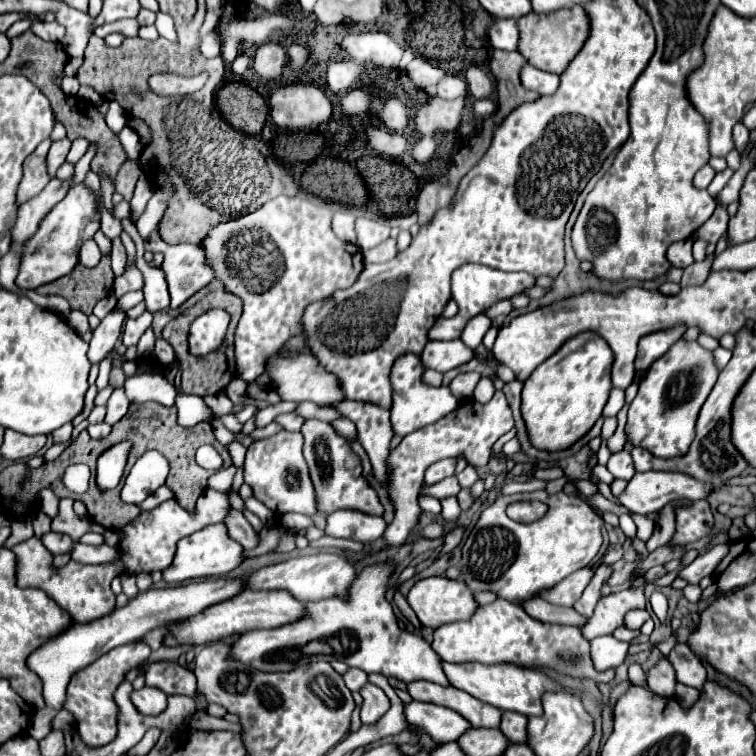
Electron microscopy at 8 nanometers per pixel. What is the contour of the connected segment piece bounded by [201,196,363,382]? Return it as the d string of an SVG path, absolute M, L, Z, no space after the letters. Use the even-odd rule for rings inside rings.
M279 196L267 200L251 214L215 224L201 240L215 278L243 300L243 316L235 334L235 358L241 380L251 382L263 374L269 358L289 338L303 332L301 318L309 304L327 300L335 290L345 290L359 278L363 256L357 246L335 236L331 216L329 208L315 208L313 202L301 196ZM293 314L299 318L293 318ZM291 320L293 324L287 324Z

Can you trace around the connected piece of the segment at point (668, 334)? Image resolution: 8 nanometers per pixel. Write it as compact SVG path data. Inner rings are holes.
M677 324L677 326L671 326L667 330L657 330L657 332L651 332L651 334L643 336L639 340L639 352L637 352L637 358L635 358L635 370L637 372L647 370L653 360L663 356L663 352L667 352L671 348L671 344L675 344L675 340L685 334L685 330L687 330L685 324Z

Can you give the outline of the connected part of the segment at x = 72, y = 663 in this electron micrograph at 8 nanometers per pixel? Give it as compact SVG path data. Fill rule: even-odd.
M219 578L219 580L203 580L203 582L183 584L183 586L169 586L169 588L139 592L137 598L129 600L123 608L115 608L115 612L105 614L87 624L73 622L67 628L67 632L61 632L55 638L45 640L45 644L41 644L37 650L31 652L31 656L27 656L27 668L37 672L37 676L43 682L43 696L45 696L46 704L45 708L38 710L31 719L28 734L35 736L35 740L41 740L45 734L49 734L51 720L63 708L65 688L77 670L95 662L99 656L103 656L111 648L135 642L153 628L195 616L203 608L225 602L225 600L237 596L239 592L243 592L245 588L247 588L245 578L227 578L227 580Z

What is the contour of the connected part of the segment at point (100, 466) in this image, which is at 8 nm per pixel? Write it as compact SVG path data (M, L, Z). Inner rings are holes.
M119 442L107 448L97 460L97 484L101 490L111 490L119 484L127 458L131 452L131 442Z

